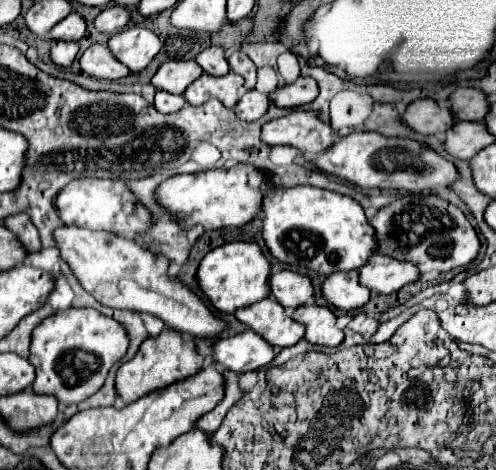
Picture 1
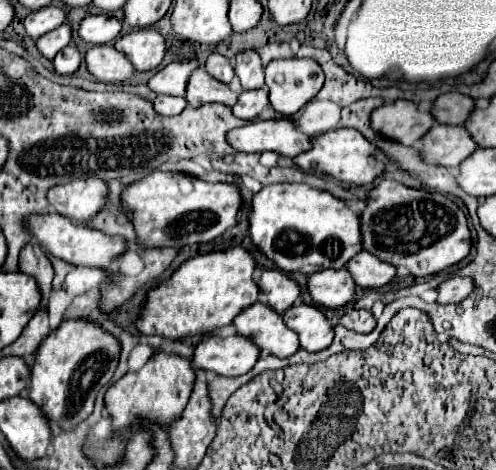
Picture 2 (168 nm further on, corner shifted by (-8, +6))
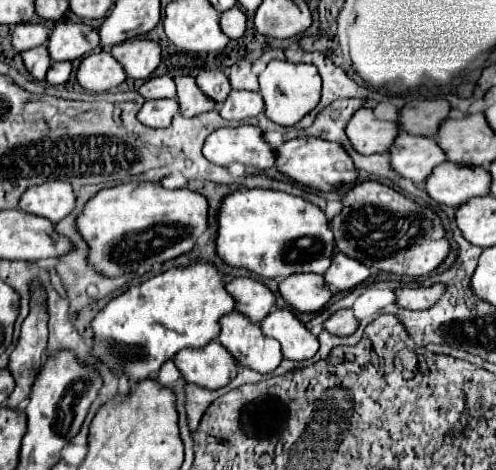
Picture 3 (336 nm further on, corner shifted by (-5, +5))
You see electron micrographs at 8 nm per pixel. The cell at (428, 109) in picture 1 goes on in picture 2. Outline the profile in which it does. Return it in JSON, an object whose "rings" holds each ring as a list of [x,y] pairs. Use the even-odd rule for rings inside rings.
{"rings":[[[396,100],[372,112],[372,128],[406,146],[418,146],[434,124],[436,118],[432,118],[428,110],[422,112],[418,104],[410,100]]]}

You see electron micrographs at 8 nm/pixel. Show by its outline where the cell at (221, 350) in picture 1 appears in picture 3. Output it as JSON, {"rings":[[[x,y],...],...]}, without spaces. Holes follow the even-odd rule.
{"rings":[[[217,341],[203,349],[183,349],[173,357],[173,363],[187,383],[203,389],[221,389],[237,375],[237,363]]]}

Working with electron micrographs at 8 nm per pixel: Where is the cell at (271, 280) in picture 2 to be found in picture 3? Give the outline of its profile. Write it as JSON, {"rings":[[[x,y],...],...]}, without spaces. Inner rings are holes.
{"rings":[[[239,277],[225,285],[229,295],[235,299],[235,311],[247,315],[251,323],[261,323],[269,309],[275,305],[273,293],[259,281],[251,277]]]}

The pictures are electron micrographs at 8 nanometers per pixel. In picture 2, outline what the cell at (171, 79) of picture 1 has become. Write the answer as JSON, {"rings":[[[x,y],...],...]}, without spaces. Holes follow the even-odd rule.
{"rings":[[[170,62],[162,70],[158,70],[148,86],[156,94],[168,94],[168,96],[184,96],[188,78],[192,76],[192,70],[198,68],[198,62]]]}

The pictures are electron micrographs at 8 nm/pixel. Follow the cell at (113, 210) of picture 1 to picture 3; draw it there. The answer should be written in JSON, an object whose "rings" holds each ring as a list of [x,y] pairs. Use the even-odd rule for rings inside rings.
{"rings":[[[47,181],[29,187],[21,199],[19,209],[49,219],[51,223],[61,221],[75,207],[75,193],[65,181]]]}

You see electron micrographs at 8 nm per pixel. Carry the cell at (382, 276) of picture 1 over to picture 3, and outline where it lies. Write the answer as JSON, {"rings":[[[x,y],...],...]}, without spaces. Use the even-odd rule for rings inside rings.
{"rings":[[[335,253],[331,267],[329,271],[325,271],[323,277],[325,283],[329,283],[329,287],[333,289],[333,293],[343,293],[363,283],[369,277],[369,269],[343,253]]]}

